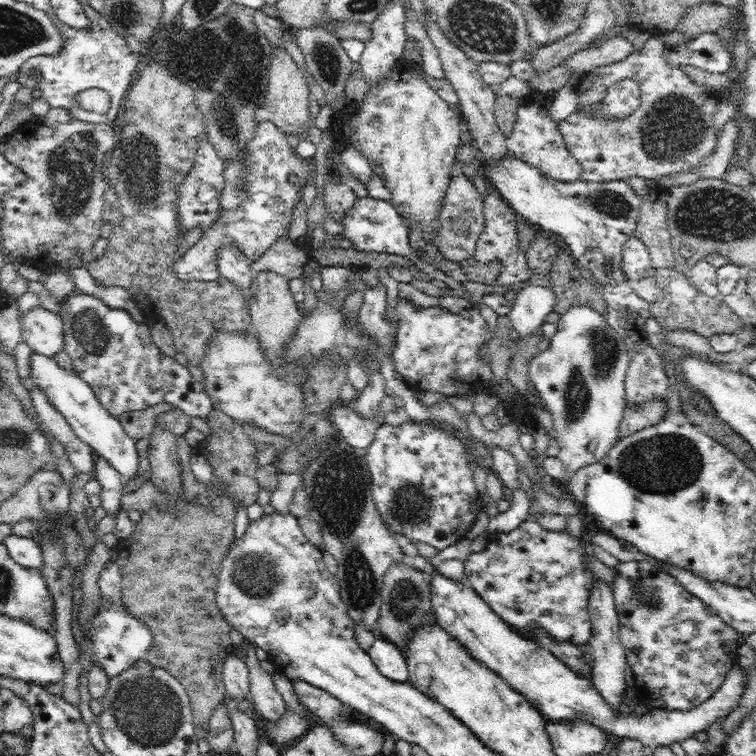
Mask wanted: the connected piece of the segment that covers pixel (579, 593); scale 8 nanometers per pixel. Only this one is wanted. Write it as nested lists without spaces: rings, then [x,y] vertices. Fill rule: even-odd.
[[[529,515],[518,528],[500,533],[497,541],[488,544],[482,552],[470,554],[463,562],[467,581],[501,620],[526,639],[537,640],[536,634],[545,632],[554,640],[582,647],[592,636],[592,622],[587,604],[596,578],[584,563],[583,542],[582,538],[572,536],[566,530],[548,530],[534,515]]]

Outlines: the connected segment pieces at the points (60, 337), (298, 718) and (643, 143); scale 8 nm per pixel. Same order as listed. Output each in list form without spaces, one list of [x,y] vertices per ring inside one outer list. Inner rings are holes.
[[[39,305],[19,320],[22,340],[34,353],[53,358],[64,351],[64,325],[58,313]]]
[[[286,708],[286,712],[280,716],[278,722],[270,722],[266,718],[255,716],[258,720],[260,734],[267,736],[268,741],[274,744],[286,744],[290,740],[302,738],[308,732],[310,725],[324,724],[319,716],[315,716],[311,712],[298,714],[289,708]]]
[[[658,36],[650,37],[642,48],[633,49],[632,54],[624,60],[605,64],[604,67],[585,73],[582,80],[574,86],[578,96],[577,110],[558,125],[570,155],[574,156],[582,167],[580,179],[592,183],[607,183],[632,177],[654,180],[661,176],[696,169],[700,166],[702,158],[713,153],[718,139],[713,120],[720,104],[720,91],[706,84],[694,84],[677,64],[674,67],[664,58],[664,47]],[[625,79],[636,81],[641,89],[640,108],[632,116],[628,116],[626,120],[598,120],[585,116],[585,109],[598,105],[606,97],[613,83]]]

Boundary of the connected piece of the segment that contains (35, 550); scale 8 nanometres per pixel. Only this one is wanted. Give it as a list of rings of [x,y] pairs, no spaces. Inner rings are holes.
[[[13,532],[2,543],[4,543],[12,560],[20,564],[23,568],[42,569],[43,553],[41,546],[34,541],[34,538]]]

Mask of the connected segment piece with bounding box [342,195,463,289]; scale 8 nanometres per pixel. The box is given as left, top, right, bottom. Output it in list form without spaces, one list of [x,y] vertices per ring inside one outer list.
[[[370,195],[358,198],[357,204],[343,217],[342,236],[350,239],[358,251],[388,252],[408,258],[418,269],[436,281],[445,283],[451,289],[463,288],[457,280],[446,275],[433,264],[428,264],[417,256],[414,248],[408,243],[408,224],[400,217],[398,210],[390,200],[372,198]]]

